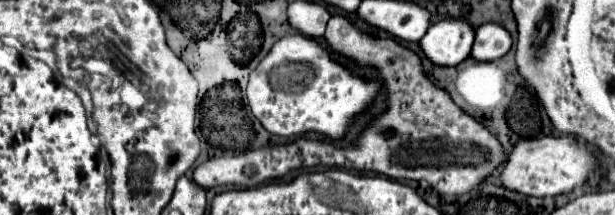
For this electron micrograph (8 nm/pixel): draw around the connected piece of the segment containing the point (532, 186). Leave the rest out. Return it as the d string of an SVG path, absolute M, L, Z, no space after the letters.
M569 136L521 138L515 142L501 170L501 186L527 196L557 196L583 184L595 170L595 158Z

